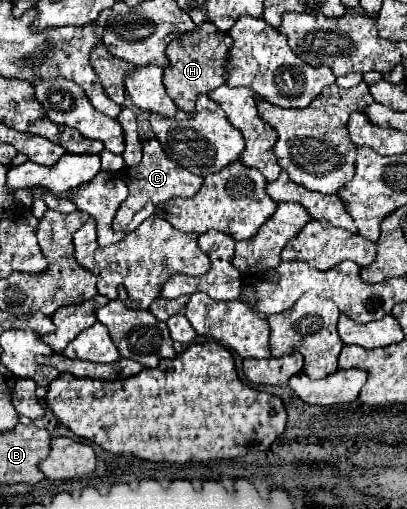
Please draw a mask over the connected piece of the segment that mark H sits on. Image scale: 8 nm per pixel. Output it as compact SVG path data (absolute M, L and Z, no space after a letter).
M202 24L192 34L182 34L178 40L172 40L166 48L170 66L164 70L164 86L174 104L184 112L194 112L196 98L212 92L214 88L226 84L226 64L228 52L232 48L232 38L228 34L216 32L214 24Z

